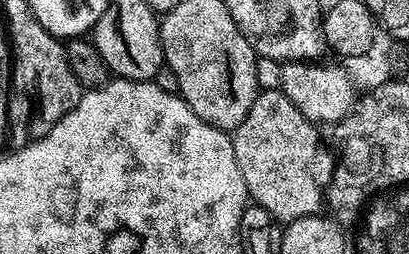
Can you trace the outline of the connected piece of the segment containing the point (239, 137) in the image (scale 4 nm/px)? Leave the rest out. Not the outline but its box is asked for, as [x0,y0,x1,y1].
[232,90,324,225]

